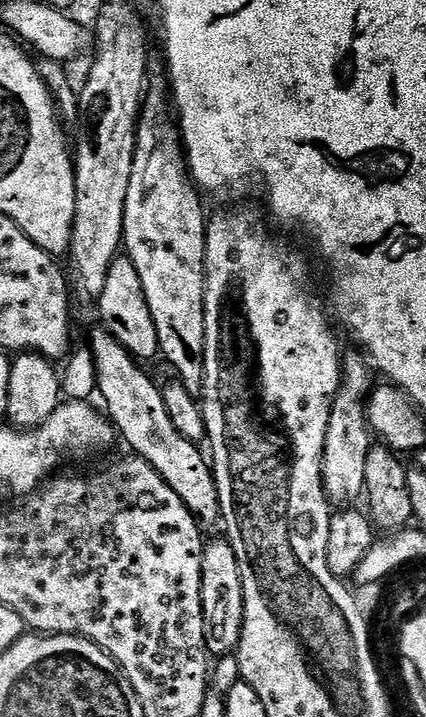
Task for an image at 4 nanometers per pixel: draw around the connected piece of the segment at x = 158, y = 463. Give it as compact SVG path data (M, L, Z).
M96 326L92 332L90 342L92 357L96 363L96 386L99 399L108 403L107 415L110 417L115 431L129 444L131 451L141 456L182 498L186 510L195 518L201 529L208 530L215 524L221 523L220 499L216 489L216 477L212 471L211 463L200 453L201 449L192 444L170 422L170 414L166 410L164 393L143 372L132 355L122 347L118 338L114 338L103 326Z

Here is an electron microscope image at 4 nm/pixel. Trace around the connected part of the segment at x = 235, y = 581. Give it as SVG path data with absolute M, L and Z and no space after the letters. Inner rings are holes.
M226 538L209 539L202 554L202 618L208 655L212 658L231 656L239 649L244 625L244 591L238 570L238 554Z

